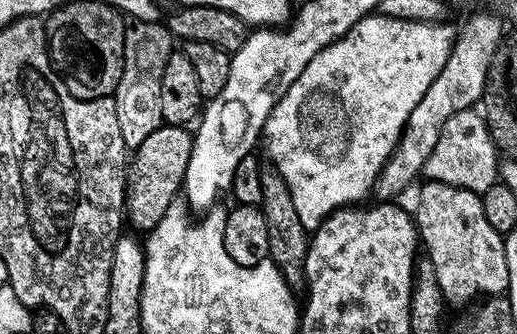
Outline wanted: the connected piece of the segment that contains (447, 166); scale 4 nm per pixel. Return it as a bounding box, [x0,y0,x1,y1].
[423,110,501,197]

